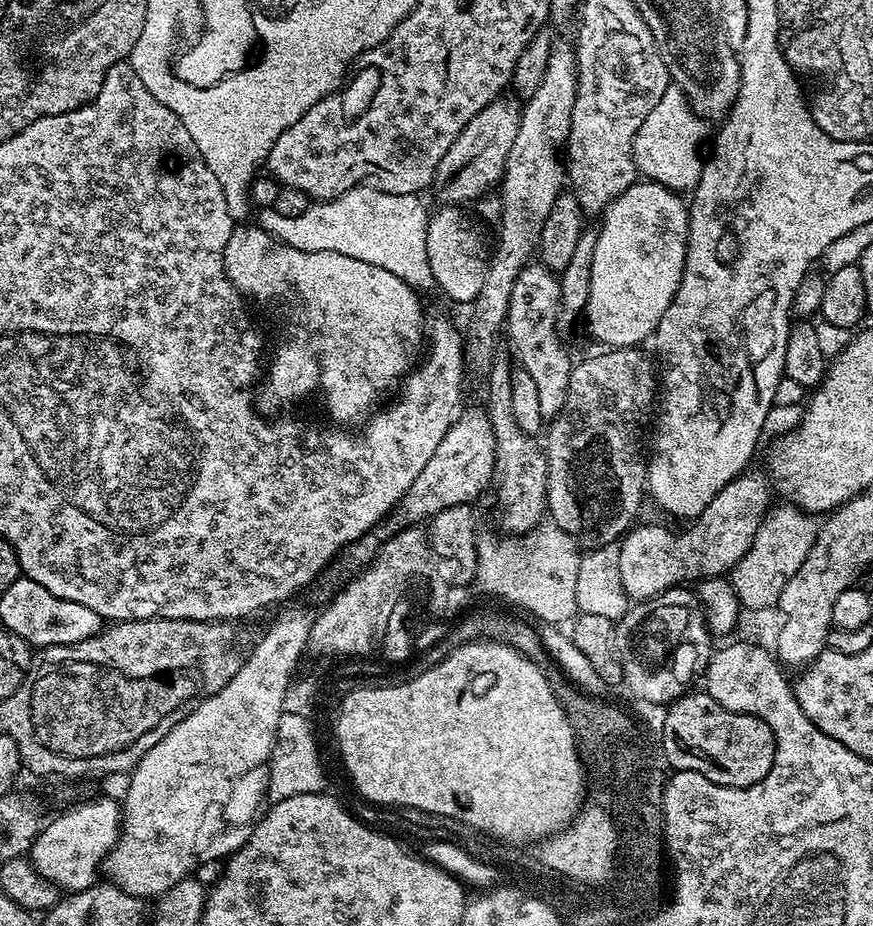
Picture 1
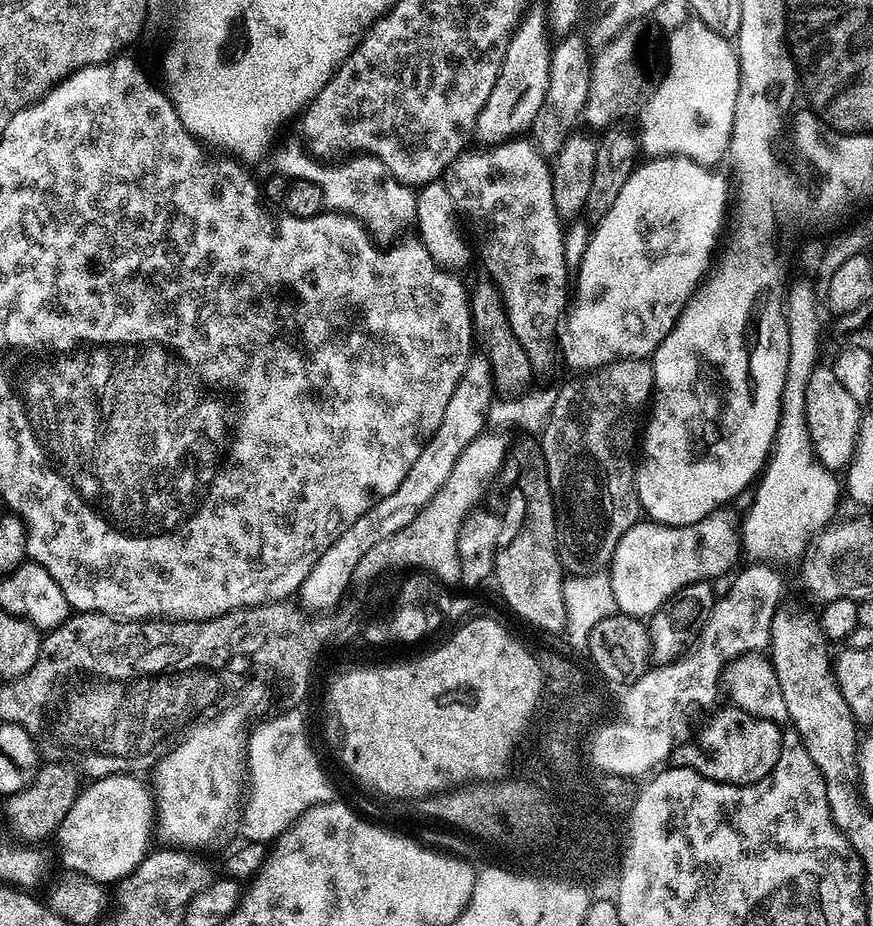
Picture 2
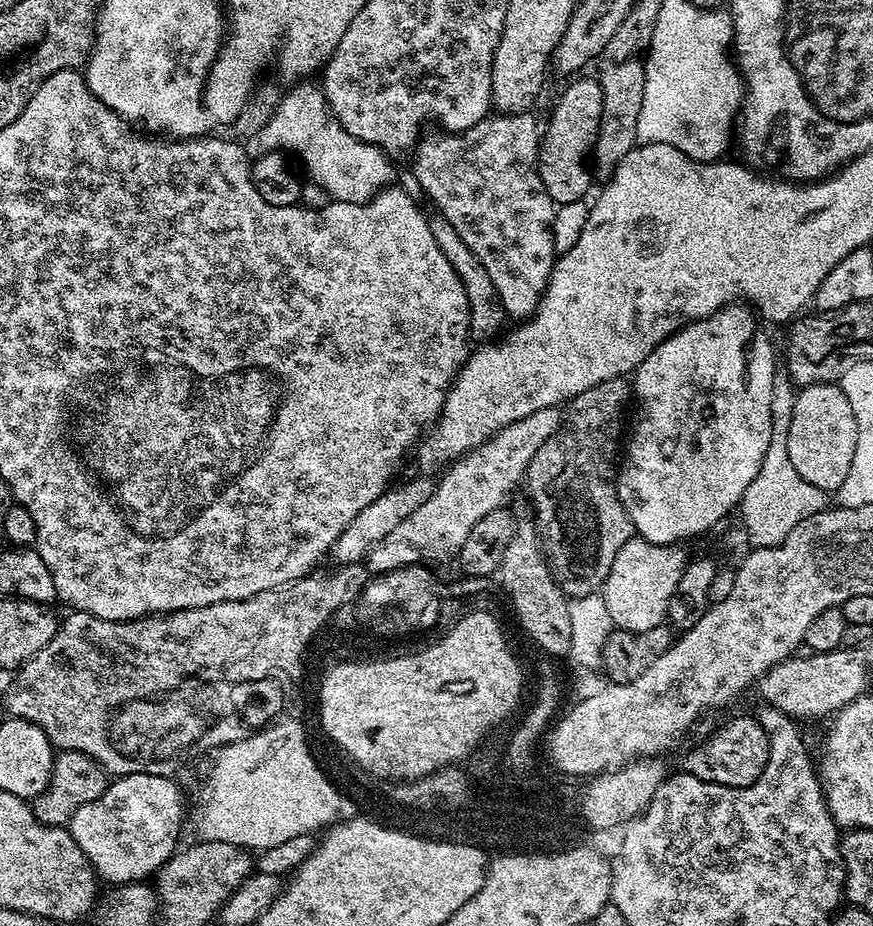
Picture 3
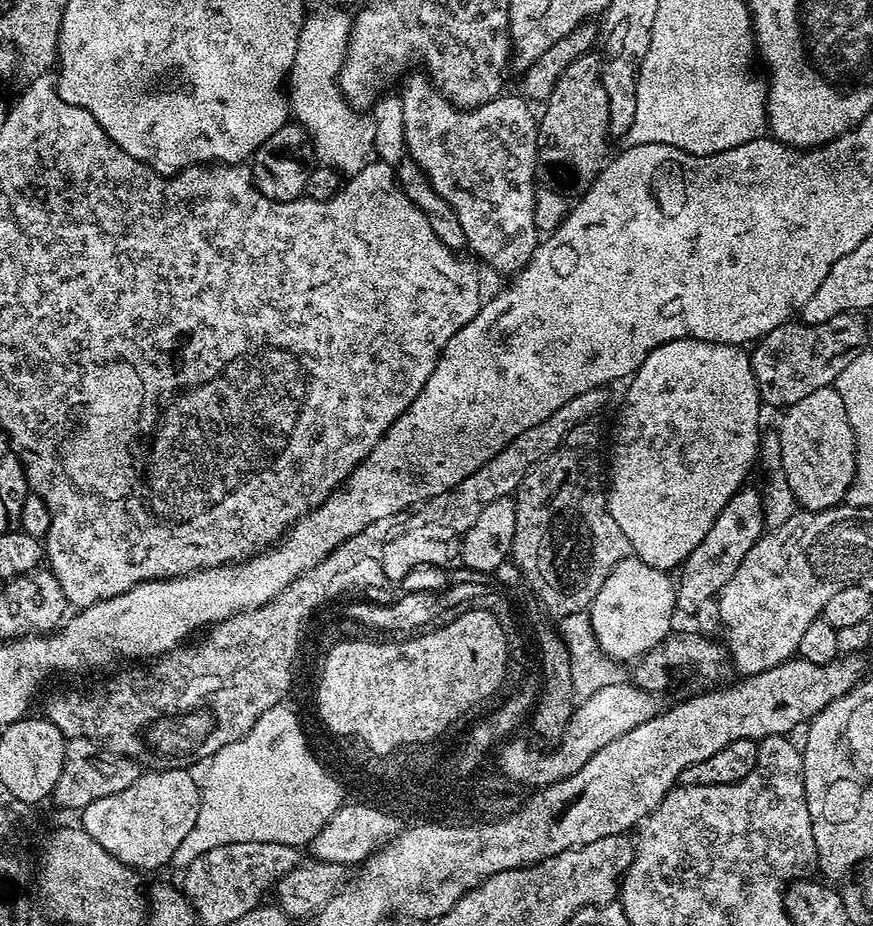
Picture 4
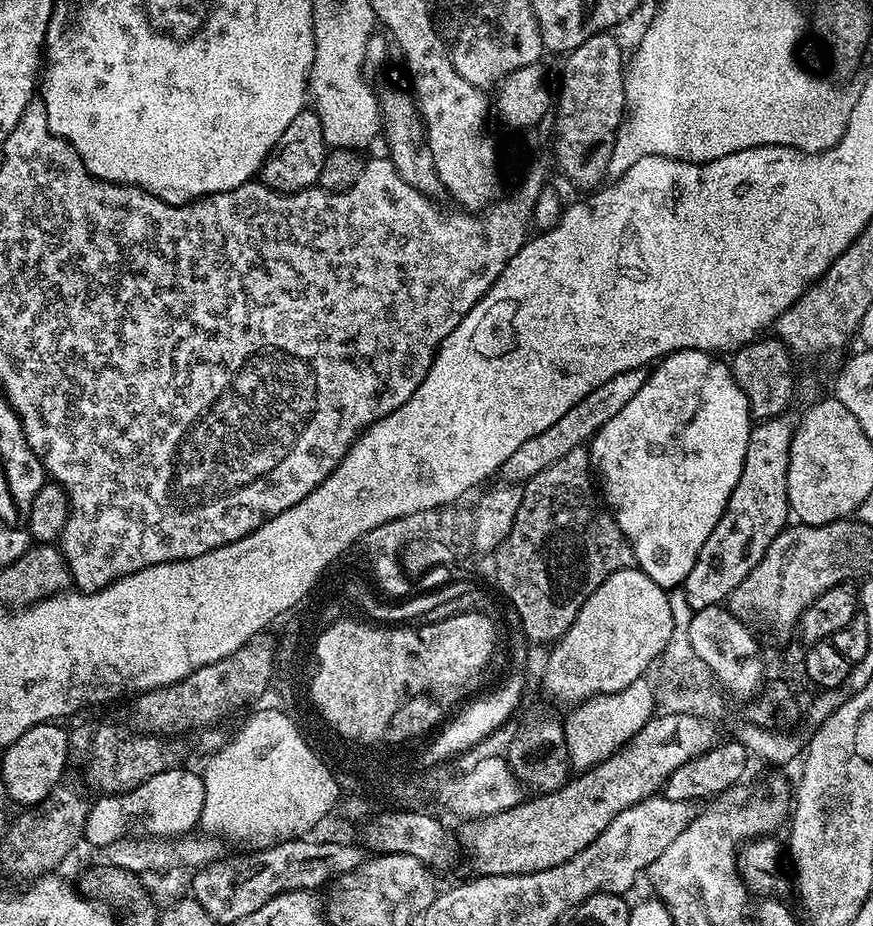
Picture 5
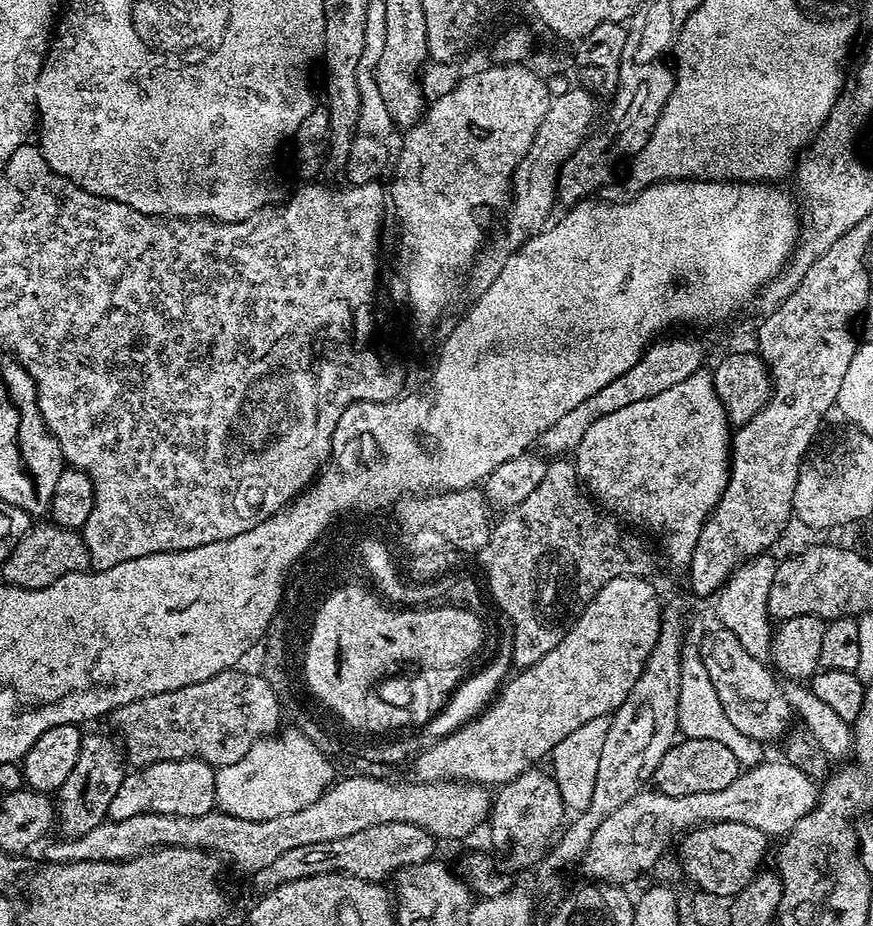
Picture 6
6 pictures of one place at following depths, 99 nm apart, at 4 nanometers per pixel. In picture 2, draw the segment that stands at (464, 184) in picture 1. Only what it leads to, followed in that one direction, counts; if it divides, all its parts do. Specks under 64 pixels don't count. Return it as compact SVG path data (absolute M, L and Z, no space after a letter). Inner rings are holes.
M529 11L516 25L516 30L506 46L506 58L502 58L502 66L498 70L498 82L494 82L494 90L490 90L490 98L486 98L486 106L482 106L478 114L474 136L481 140L481 145L504 144L508 140L523 137L531 129L534 118L541 109L542 100L546 96L552 48L545 29L545 13L536 11Z

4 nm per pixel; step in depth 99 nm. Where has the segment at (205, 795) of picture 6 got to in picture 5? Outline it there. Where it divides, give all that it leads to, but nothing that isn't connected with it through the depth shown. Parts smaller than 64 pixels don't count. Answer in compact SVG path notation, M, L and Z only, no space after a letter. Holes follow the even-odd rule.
M181 766L154 774L154 778L128 792L104 794L96 799L100 800L91 801L86 818L84 840L87 843L103 846L127 836L179 838L199 825L204 801L204 778L199 771L191 772L188 766Z

